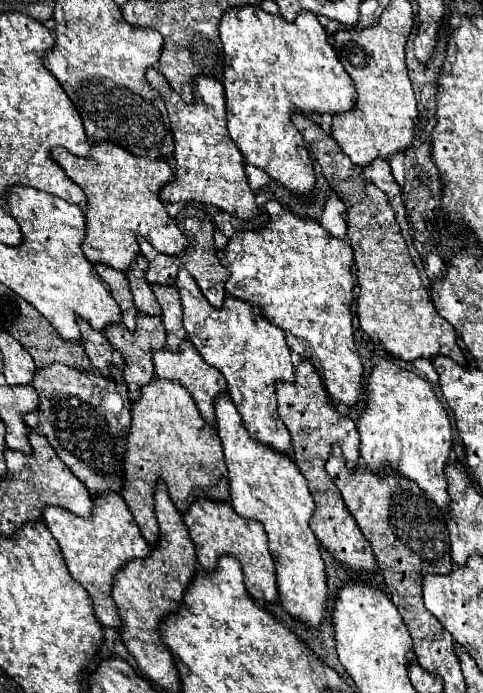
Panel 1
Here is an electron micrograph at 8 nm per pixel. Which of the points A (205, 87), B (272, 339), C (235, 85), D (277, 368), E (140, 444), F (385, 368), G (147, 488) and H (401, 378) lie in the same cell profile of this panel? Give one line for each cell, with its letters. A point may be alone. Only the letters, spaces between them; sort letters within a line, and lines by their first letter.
A
B D
C
E G
F H

